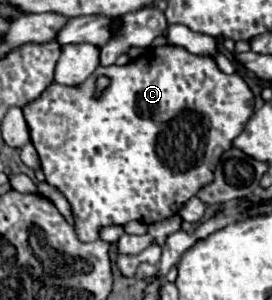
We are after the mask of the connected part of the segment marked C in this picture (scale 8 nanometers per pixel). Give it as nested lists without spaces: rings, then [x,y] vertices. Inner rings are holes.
[[[164,45],[164,47],[152,47],[148,49],[150,55],[140,55],[138,59],[130,61],[124,67],[98,67],[84,83],[80,85],[60,85],[56,81],[52,81],[42,93],[40,97],[32,99],[30,103],[26,103],[22,107],[24,111],[24,119],[30,127],[30,139],[38,151],[40,157],[40,165],[42,171],[46,175],[48,185],[52,185],[54,189],[58,189],[70,203],[72,215],[74,215],[74,231],[78,235],[80,241],[90,243],[100,239],[100,231],[102,227],[108,225],[126,225],[128,221],[140,221],[144,225],[152,225],[164,219],[170,219],[174,215],[178,215],[178,211],[184,207],[184,203],[194,197],[202,187],[206,187],[208,183],[214,181],[214,169],[222,157],[224,151],[228,151],[234,143],[234,139],[244,131],[246,121],[250,119],[252,111],[254,111],[254,95],[250,91],[250,87],[244,83],[244,79],[240,75],[226,75],[222,73],[212,57],[202,57],[202,55],[192,55],[182,47],[172,47],[172,45]],[[104,75],[110,79],[110,85],[98,95],[94,97],[96,91],[96,81],[98,77]]]

